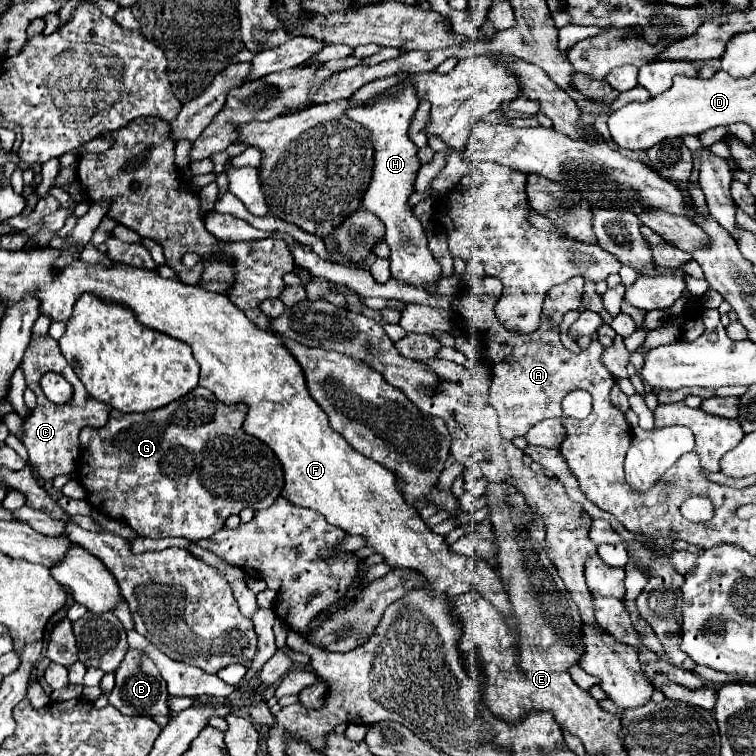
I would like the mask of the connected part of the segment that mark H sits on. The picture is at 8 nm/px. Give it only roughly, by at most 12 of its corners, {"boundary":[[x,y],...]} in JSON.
{"boundary":[[405,85],[345,115],[371,131],[363,207],[387,227],[391,275],[439,279],[409,197],[421,167],[409,139],[419,99]]}

